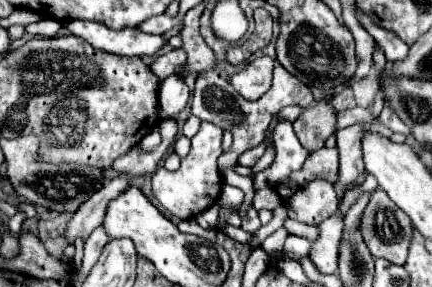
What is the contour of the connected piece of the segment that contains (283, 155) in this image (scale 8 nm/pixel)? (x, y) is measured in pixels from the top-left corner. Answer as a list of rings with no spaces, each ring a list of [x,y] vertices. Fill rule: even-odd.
[[[279,121],[275,129],[275,149],[277,157],[267,171],[261,171],[255,177],[255,191],[263,187],[273,187],[275,181],[289,177],[293,171],[301,169],[307,157],[311,155],[297,139],[289,121]]]

